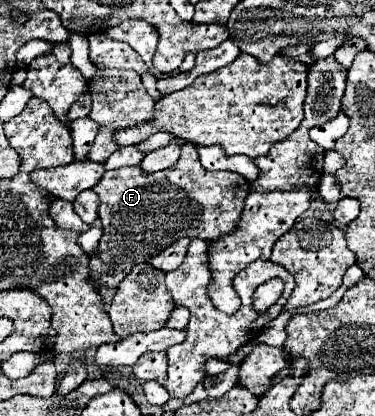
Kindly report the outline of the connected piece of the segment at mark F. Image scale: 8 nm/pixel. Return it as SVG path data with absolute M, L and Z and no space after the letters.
M187 143L171 169L151 175L143 175L139 167L113 169L103 175L93 191L99 195L103 237L97 251L89 257L89 279L101 289L117 287L133 265L147 263L181 237L213 241L235 231L251 187L239 173L203 169L195 145Z

